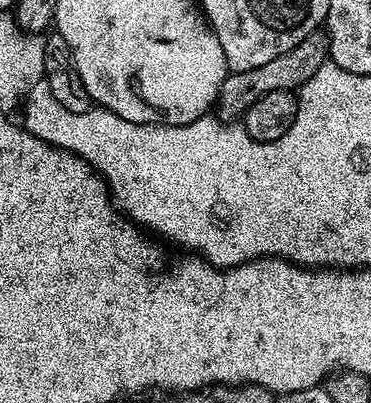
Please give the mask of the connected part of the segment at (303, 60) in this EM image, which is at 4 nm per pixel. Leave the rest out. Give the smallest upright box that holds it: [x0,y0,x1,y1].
[218,32,328,120]

